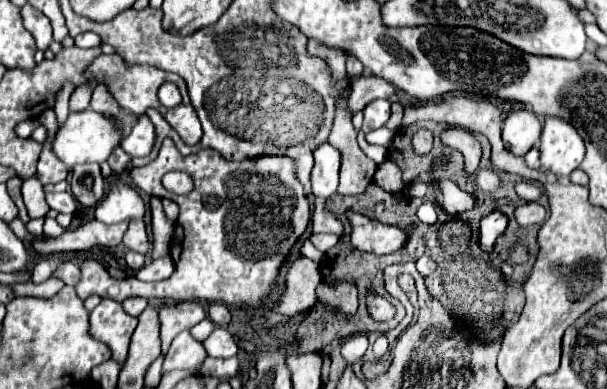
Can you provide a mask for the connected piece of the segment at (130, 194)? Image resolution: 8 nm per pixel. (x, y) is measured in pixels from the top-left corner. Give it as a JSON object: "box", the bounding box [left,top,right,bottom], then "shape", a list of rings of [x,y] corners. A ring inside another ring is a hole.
{"box":[95,180,145,224],"shape":[[[113,180],[109,192],[95,208],[95,218],[105,224],[117,224],[123,220],[139,220],[145,216],[143,198],[135,188]]]}

